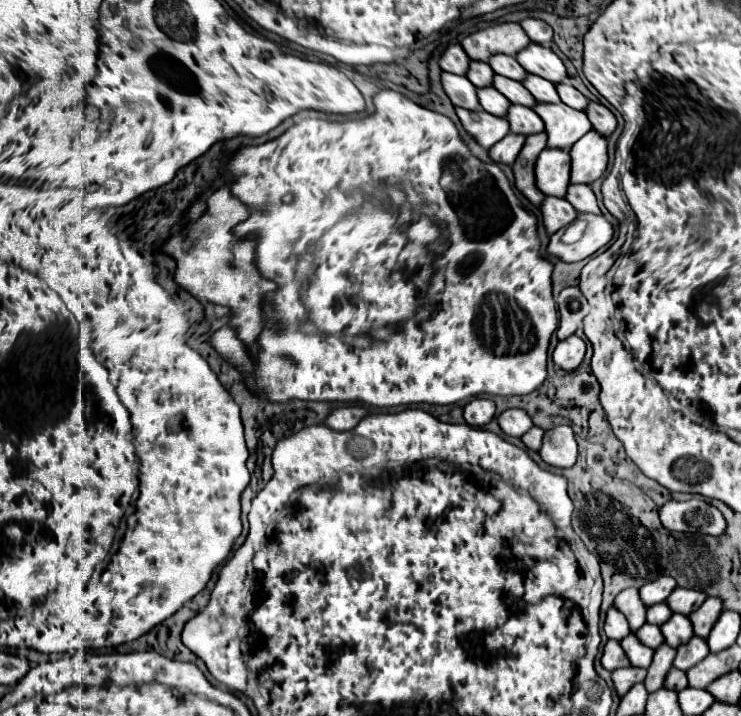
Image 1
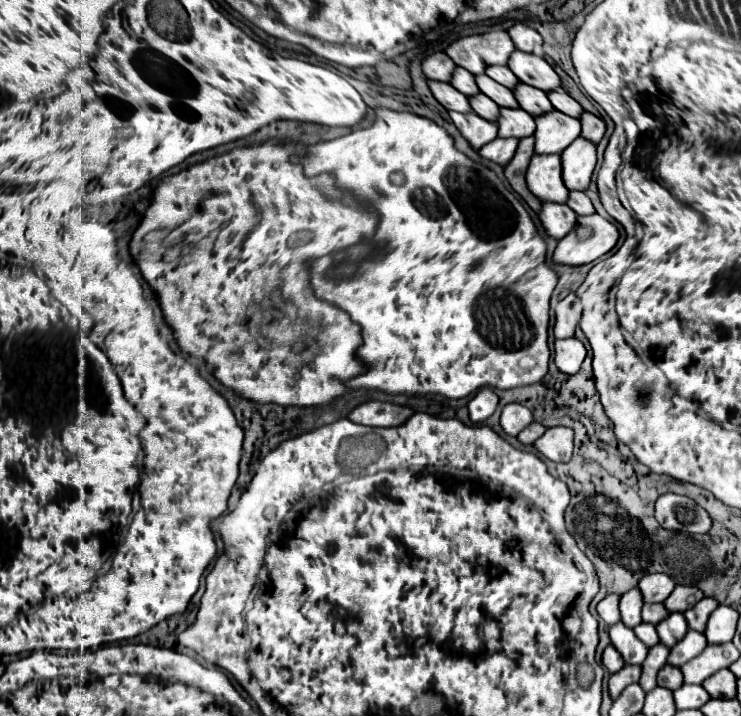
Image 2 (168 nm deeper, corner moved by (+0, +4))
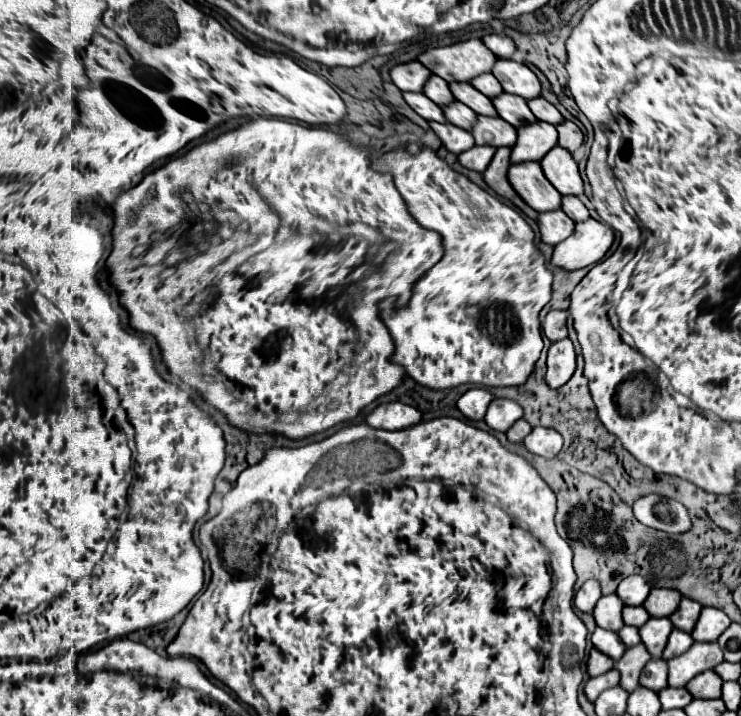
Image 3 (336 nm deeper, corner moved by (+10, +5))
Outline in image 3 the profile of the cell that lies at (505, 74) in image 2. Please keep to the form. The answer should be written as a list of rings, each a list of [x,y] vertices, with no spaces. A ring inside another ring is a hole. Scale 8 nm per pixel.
[[[482,73],[482,75],[474,77],[472,79],[472,85],[478,87],[478,91],[482,91],[488,97],[496,97],[496,95],[502,93],[502,87],[500,87],[498,79],[492,73]]]

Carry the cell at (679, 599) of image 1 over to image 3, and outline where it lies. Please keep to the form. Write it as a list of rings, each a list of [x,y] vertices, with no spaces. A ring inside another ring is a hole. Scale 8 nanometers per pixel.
[[[652,589],[644,607],[652,617],[668,617],[678,609],[682,601],[682,593],[676,589]]]

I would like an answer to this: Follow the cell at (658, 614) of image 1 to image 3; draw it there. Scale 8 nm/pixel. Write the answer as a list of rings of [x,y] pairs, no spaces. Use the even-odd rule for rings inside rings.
[[[624,607],[622,617],[624,617],[624,623],[626,625],[642,627],[650,619],[650,613],[644,607]]]

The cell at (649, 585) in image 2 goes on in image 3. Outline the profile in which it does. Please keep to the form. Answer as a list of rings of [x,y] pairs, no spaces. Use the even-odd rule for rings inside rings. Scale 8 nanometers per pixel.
[[[630,575],[618,585],[616,595],[624,601],[624,605],[642,605],[650,589],[652,585],[642,575]]]

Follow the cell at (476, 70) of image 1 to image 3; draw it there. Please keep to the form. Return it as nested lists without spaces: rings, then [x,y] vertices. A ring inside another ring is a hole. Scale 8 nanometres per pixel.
[[[432,75],[432,77],[428,79],[428,83],[426,83],[426,87],[424,87],[424,93],[426,93],[430,99],[434,99],[434,103],[438,103],[438,105],[448,105],[448,103],[454,101],[454,95],[452,95],[448,83],[446,83],[444,79],[440,79],[438,75]]]

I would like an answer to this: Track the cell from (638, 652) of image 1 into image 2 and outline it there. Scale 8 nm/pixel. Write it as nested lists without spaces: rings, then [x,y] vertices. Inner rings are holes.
[[[618,622],[618,624],[610,626],[608,636],[610,636],[610,644],[622,654],[626,664],[638,664],[640,666],[644,662],[648,648],[636,638],[634,630],[630,630],[622,622]]]

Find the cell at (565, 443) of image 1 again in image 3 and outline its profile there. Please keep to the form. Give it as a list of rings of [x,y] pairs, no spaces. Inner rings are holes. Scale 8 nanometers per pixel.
[[[534,427],[532,433],[524,439],[526,449],[544,459],[554,459],[560,453],[562,443],[564,443],[562,435],[554,429],[546,429],[546,427]]]

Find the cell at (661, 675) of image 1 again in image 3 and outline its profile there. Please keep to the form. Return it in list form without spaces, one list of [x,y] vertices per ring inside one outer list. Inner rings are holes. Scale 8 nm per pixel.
[[[640,643],[636,647],[630,647],[624,657],[620,661],[616,661],[616,669],[620,671],[622,679],[620,679],[620,687],[624,687],[628,693],[632,693],[638,685],[640,685],[640,673],[644,669],[644,665],[650,661],[650,653],[648,649]]]

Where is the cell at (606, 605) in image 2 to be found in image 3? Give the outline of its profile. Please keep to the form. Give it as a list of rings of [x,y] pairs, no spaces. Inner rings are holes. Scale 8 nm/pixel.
[[[586,581],[574,595],[574,607],[580,609],[582,613],[592,613],[596,603],[600,601],[602,591],[600,591],[600,583],[598,581]]]

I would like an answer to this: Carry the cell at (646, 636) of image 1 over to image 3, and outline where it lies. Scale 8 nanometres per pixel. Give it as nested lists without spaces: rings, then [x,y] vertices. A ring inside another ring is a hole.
[[[626,625],[626,627],[622,627],[622,629],[618,631],[618,635],[620,635],[620,639],[622,639],[622,643],[624,643],[626,647],[634,647],[634,645],[640,643],[638,627],[630,627],[630,625]]]

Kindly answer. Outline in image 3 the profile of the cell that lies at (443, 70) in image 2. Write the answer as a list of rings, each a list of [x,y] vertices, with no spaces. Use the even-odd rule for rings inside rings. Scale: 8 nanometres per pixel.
[[[420,61],[402,63],[402,65],[396,65],[390,71],[390,77],[392,77],[394,85],[402,91],[422,91],[430,75],[432,73]]]

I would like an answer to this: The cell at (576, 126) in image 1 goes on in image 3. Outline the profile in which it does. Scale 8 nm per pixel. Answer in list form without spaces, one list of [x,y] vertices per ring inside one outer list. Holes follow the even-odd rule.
[[[536,121],[518,129],[518,141],[512,147],[512,163],[540,161],[558,143],[558,131],[552,123]]]

